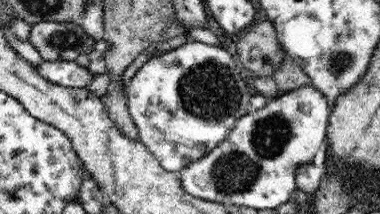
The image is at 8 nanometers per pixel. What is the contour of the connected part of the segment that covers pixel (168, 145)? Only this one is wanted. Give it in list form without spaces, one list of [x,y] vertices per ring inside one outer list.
[[[189,40],[181,46],[168,50],[160,56],[153,55],[147,60],[136,72],[130,81],[127,83],[127,107],[136,128],[138,129],[139,140],[147,146],[147,149],[153,154],[160,164],[168,172],[179,173],[185,166],[197,161],[199,158],[205,157],[212,149],[215,149],[234,128],[235,122],[244,115],[249,113],[249,99],[251,93],[247,89],[247,83],[240,74],[240,63],[233,60],[233,55],[228,50],[225,50],[221,45],[209,45],[196,40]]]

